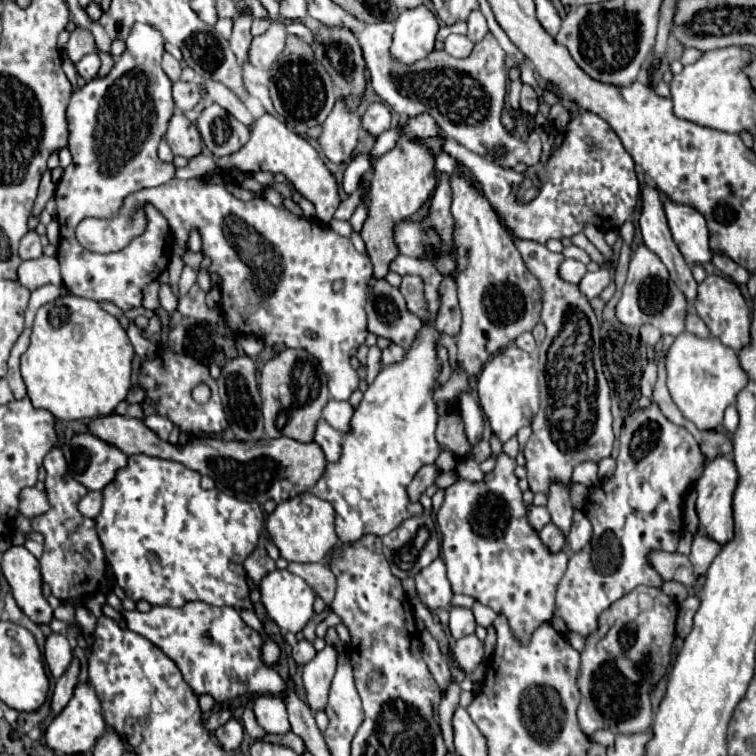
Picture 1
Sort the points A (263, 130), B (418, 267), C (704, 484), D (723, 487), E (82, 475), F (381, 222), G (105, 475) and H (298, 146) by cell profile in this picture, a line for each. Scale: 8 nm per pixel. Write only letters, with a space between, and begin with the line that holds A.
A H
B
C D
E G
F

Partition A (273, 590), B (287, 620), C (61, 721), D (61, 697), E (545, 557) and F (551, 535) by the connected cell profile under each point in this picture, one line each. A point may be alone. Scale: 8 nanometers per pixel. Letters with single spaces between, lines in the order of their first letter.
A B
C
D
E
F

